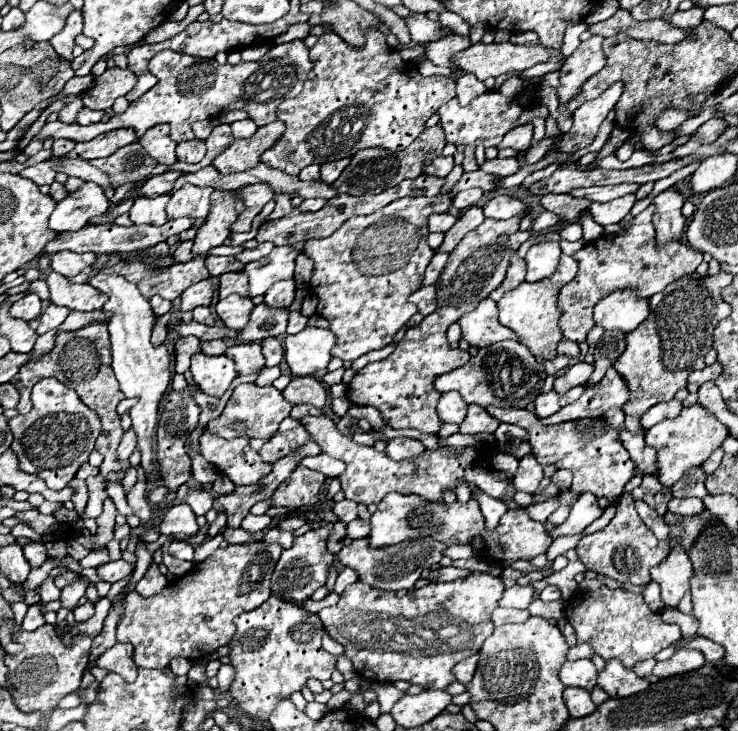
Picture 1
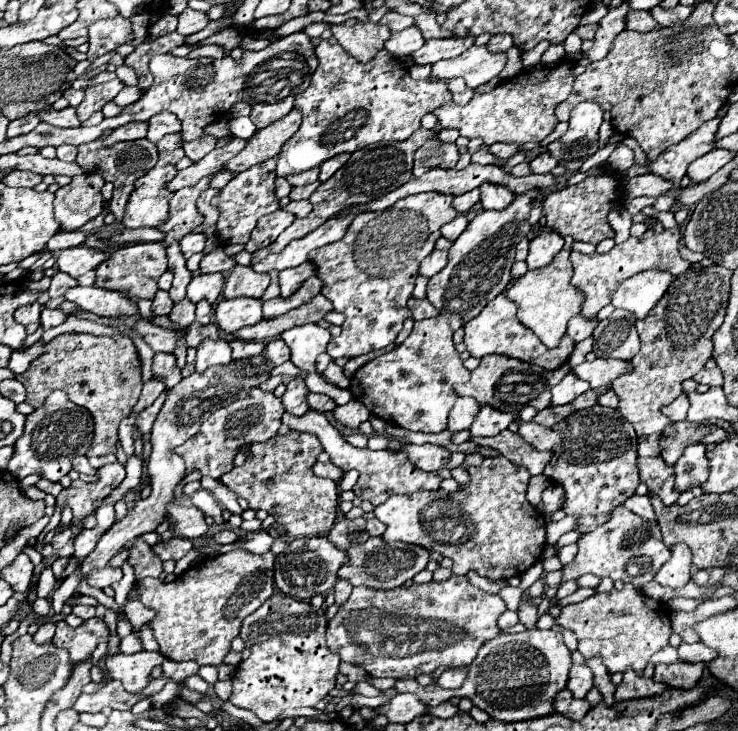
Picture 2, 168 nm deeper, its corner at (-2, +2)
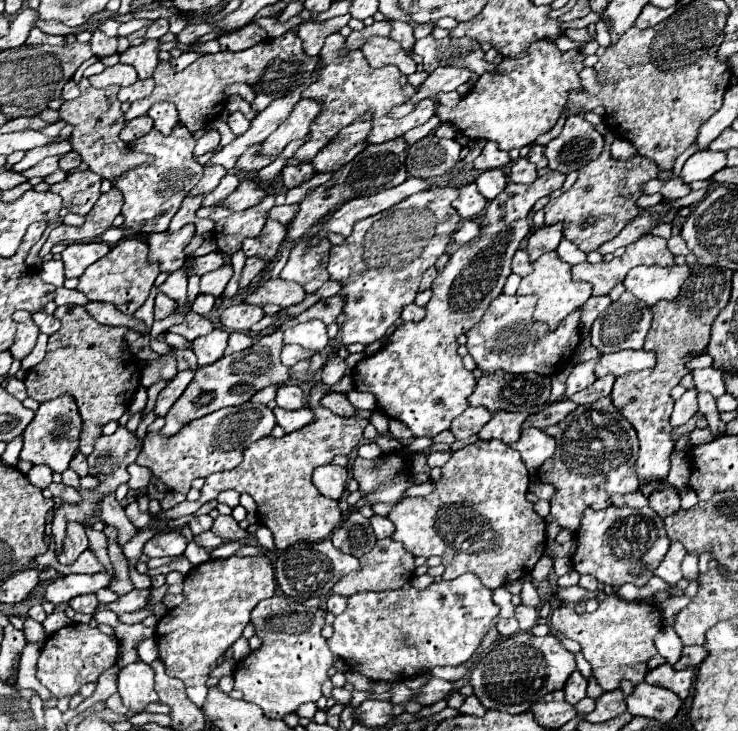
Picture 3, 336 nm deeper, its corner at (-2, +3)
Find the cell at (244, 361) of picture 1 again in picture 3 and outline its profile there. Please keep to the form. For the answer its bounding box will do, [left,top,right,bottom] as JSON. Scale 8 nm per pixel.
[226,332,252,354]

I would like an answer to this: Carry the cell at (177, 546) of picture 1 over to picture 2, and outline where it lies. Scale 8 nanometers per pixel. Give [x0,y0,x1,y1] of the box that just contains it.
[152,537,192,561]

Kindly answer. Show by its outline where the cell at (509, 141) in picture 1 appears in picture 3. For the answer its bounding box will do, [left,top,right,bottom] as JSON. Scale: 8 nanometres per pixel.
[474,142,510,170]

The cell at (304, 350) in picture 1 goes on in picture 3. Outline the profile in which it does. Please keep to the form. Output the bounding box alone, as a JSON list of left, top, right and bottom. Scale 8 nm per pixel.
[284,320,328,352]

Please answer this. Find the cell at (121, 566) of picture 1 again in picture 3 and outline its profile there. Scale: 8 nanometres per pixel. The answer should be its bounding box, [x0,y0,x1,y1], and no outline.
[42,572,110,606]

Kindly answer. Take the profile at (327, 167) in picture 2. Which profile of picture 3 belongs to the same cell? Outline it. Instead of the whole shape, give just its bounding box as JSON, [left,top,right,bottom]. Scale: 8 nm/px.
[312,112,372,172]

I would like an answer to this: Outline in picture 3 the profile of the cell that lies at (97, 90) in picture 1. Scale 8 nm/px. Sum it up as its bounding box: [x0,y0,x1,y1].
[88,62,138,88]

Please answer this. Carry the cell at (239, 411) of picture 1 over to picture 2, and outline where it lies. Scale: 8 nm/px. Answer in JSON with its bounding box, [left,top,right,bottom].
[178,387,286,479]

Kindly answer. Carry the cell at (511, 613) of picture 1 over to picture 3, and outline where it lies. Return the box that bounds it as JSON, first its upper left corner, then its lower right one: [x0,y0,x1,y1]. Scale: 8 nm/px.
[496,618,518,638]

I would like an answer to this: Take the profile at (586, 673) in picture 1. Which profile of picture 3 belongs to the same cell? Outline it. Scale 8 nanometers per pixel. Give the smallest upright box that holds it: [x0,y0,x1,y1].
[564,670,588,704]

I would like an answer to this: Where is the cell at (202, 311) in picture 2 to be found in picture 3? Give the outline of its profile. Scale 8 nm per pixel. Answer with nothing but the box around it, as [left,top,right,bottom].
[192,294,214,316]

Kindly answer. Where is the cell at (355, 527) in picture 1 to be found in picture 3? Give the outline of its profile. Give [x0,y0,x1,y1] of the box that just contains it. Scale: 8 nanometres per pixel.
[370,516,396,538]

